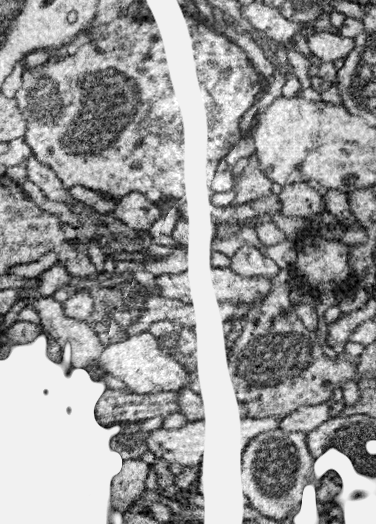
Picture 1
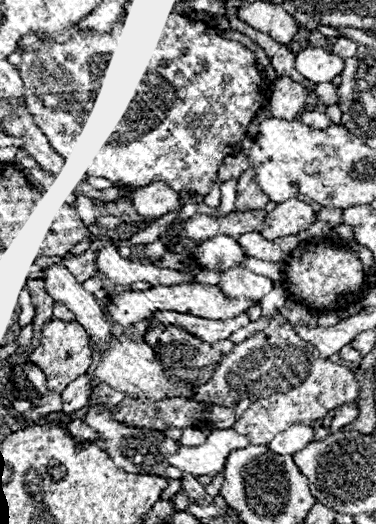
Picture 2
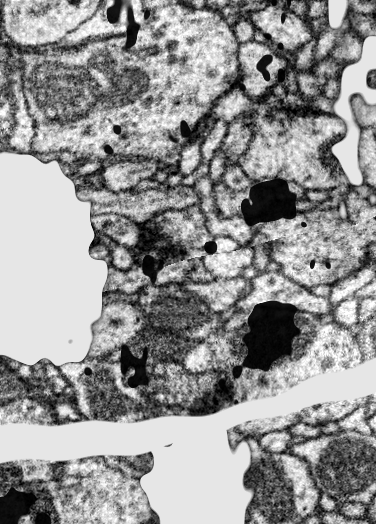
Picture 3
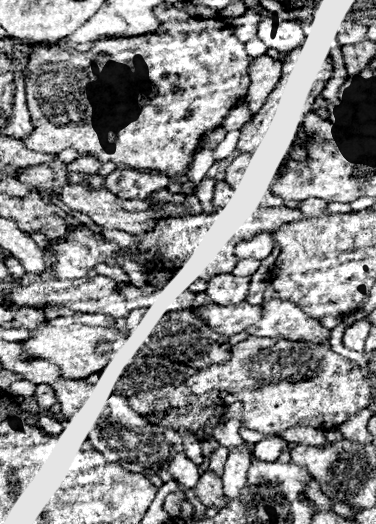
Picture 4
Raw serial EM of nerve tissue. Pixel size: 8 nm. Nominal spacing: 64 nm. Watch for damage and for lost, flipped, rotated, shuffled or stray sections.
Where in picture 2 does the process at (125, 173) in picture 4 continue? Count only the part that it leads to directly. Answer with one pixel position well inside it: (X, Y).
(156, 201)

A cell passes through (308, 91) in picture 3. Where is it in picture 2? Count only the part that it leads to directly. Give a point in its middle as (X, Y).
(327, 93)

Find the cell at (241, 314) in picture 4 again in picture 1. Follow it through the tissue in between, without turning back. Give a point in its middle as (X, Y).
(156, 308)

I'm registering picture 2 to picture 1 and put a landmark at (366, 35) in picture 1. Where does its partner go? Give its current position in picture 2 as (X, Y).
(358, 56)

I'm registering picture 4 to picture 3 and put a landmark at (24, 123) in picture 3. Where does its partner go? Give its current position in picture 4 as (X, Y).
(25, 119)

